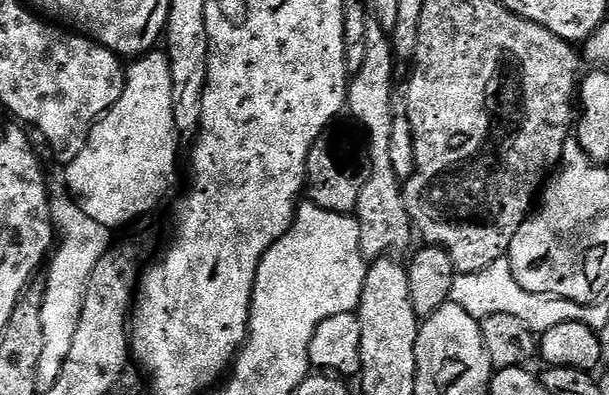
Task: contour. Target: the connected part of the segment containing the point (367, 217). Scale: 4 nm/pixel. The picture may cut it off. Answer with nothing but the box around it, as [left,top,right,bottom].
[347,20,413,260]

